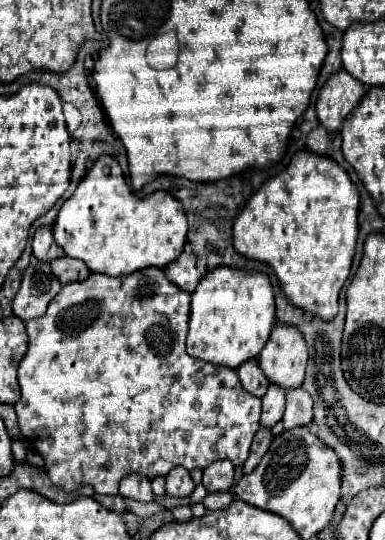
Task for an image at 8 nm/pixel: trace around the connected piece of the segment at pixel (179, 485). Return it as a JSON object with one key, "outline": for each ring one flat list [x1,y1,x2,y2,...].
{"outline":[[175,468,171,470,171,474,167,476,167,496,173,496,173,498,187,498,193,494,195,490,195,484,189,476,189,472,185,472,183,468]]}

